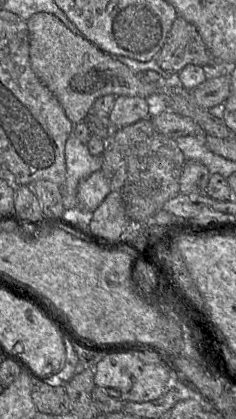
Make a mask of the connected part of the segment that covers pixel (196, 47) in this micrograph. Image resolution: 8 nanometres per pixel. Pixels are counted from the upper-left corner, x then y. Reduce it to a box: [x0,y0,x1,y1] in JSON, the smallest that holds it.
[153,17,215,74]

